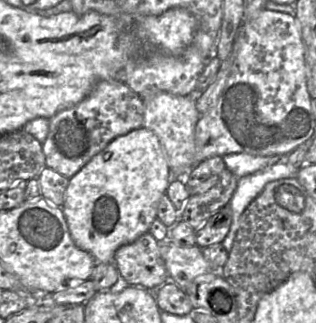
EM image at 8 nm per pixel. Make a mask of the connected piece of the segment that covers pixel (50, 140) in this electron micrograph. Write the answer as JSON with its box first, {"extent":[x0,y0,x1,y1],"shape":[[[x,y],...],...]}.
{"extent":[42,80,145,179],"shape":[[[120,80],[98,81],[78,104],[62,110],[49,119],[49,131],[42,143],[46,167],[70,179],[112,140],[143,126],[145,101]]]}

